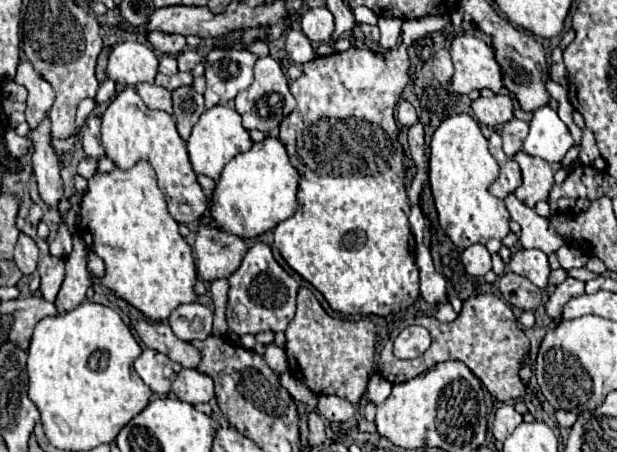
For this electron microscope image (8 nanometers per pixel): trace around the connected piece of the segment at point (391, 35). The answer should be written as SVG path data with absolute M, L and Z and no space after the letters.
M382 17L378 21L378 27L380 27L380 47L382 49L394 49L400 41L400 19L388 19L388 17Z

